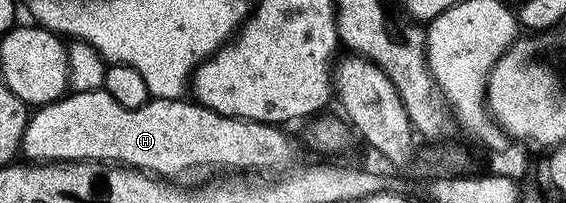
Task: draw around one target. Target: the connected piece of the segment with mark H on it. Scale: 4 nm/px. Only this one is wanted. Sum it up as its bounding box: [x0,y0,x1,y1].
[22,89,292,181]

